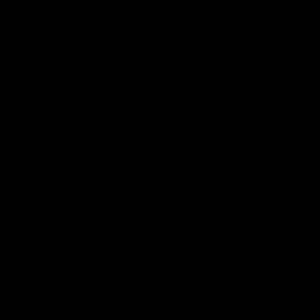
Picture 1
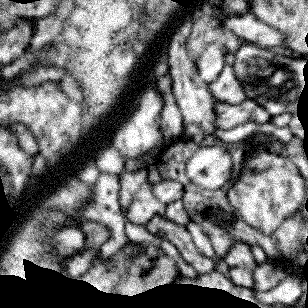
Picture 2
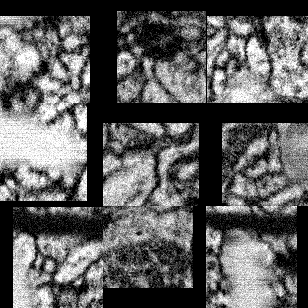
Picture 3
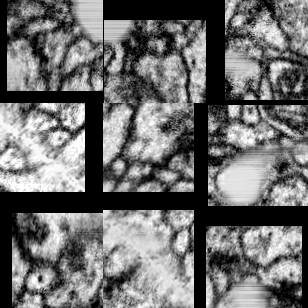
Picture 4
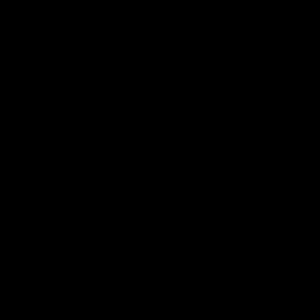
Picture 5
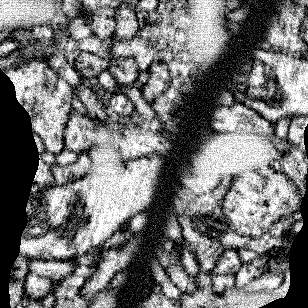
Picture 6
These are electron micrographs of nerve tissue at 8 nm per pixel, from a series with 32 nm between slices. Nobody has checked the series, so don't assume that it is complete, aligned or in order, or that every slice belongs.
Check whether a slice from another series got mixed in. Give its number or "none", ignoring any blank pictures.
none

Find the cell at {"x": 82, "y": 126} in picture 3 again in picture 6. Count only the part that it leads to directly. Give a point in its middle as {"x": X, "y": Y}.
{"x": 121, "y": 104}

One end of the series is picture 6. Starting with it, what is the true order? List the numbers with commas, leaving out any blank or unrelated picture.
6, 2, 4, 3

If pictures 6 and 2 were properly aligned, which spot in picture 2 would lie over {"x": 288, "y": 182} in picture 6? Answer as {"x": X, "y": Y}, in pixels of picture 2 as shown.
{"x": 289, "y": 165}

